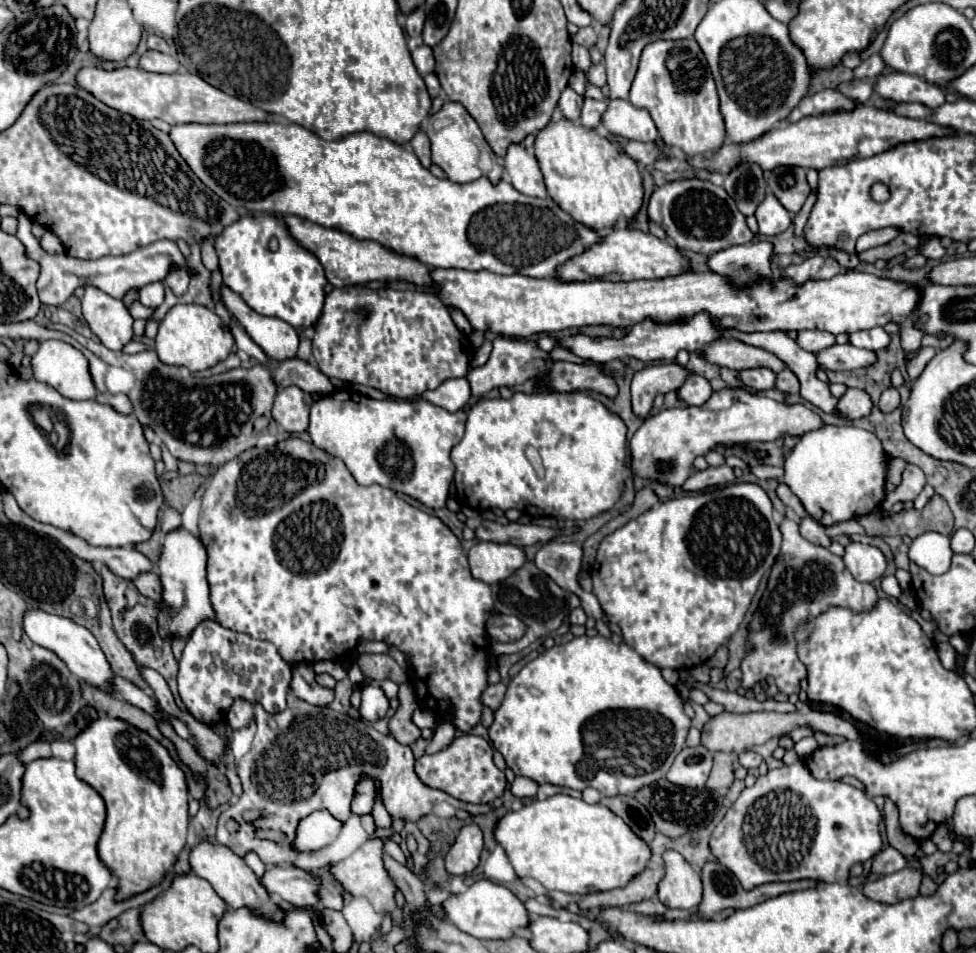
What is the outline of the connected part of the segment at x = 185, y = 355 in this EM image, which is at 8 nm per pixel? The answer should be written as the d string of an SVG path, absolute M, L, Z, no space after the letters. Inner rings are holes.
M174 305L158 325L154 351L164 365L188 367L190 371L204 371L232 353L234 337L220 321L220 317L202 305Z

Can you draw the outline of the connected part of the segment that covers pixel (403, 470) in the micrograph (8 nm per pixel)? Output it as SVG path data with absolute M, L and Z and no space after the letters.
M334 391L330 395L320 397L310 409L310 427L308 433L312 443L320 447L324 453L342 459L352 473L352 477L360 485L378 483L382 487L390 487L398 493L404 493L430 509L442 509L446 505L448 489L454 477L454 465L450 461L450 449L464 435L466 413L456 411L450 413L442 407L436 407L428 401L418 403L396 403L396 401L376 401L364 397L356 391Z

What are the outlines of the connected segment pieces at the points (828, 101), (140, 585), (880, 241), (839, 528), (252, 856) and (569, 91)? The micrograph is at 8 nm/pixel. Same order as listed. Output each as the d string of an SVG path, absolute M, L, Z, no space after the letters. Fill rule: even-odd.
M826 89L826 91L814 93L814 95L808 95L806 99L802 99L798 103L798 107L790 113L788 121L794 123L808 115L822 115L822 113L830 113L830 111L838 111L838 109L854 109L854 107L856 107L856 103L846 99L842 93Z
M146 571L144 575L138 575L136 579L132 579L132 583L134 583L134 587L136 587L142 595L146 595L148 599L152 599L152 601L160 601L162 587L160 587L160 579L158 579L156 573Z
M894 227L868 231L868 233L864 233L864 235L858 239L858 243L856 243L856 251L858 251L858 253L862 253L862 251L866 251L866 249L886 245L886 243L890 243L892 239L896 239L896 237L898 237L898 233L900 233L900 231L898 231L898 229L894 229Z
M848 521L848 523L840 523L840 525L836 525L834 527L834 533L844 533L844 535L854 535L854 533L860 533L860 535L864 535L864 527L862 525L858 525L856 521Z
M248 853L248 855L244 857L244 861L246 861L246 865L256 873L256 877L262 879L262 875L264 875L264 871L266 871L266 865L258 859L258 855L256 855L256 853Z
M566 87L560 101L558 101L558 107L562 111L562 117L566 117L568 121L572 123L578 123L580 119L580 107L584 105L584 97L578 95L572 87Z

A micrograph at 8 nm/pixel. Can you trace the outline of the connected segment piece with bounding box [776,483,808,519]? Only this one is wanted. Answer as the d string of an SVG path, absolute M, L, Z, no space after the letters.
M780 483L778 485L778 489L776 489L776 493L778 493L778 497L782 499L782 503L786 505L786 507L790 507L790 509L794 509L794 513L800 517L800 519L804 519L808 513L804 511L804 505L800 503L800 499L784 485L784 483Z

